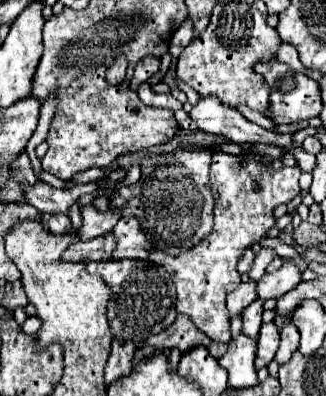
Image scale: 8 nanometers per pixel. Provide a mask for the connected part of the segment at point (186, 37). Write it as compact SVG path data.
M186 20L186 22L174 32L174 36L172 36L172 40L170 40L172 64L178 60L180 52L182 52L190 42L192 42L192 24L190 24L190 20Z

